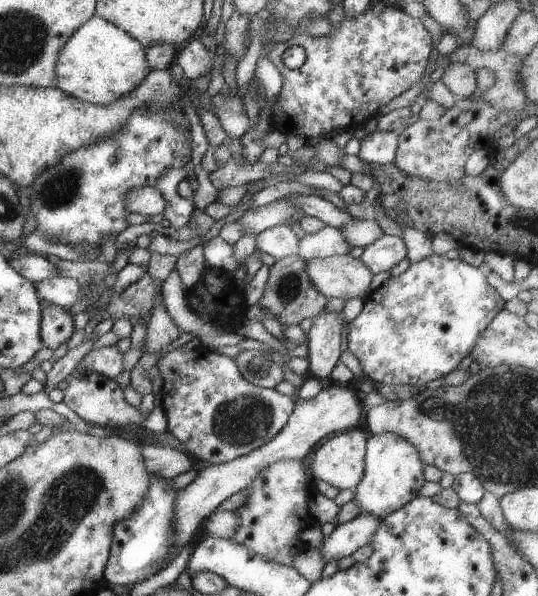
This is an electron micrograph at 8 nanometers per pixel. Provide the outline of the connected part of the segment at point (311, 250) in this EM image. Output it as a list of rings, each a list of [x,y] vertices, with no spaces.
[[[325,226],[317,233],[299,237],[295,256],[299,256],[307,262],[307,259],[348,254],[350,250],[351,247],[340,229]]]

